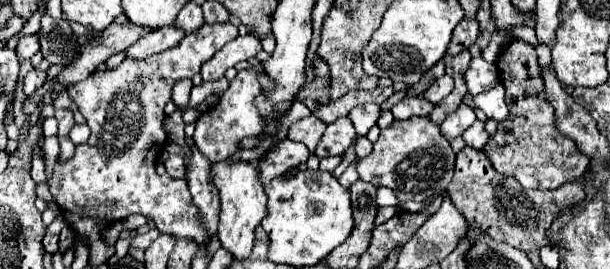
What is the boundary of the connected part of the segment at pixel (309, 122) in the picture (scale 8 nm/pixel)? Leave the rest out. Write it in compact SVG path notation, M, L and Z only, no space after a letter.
M310 115L310 117L304 117L300 121L296 121L290 131L288 131L288 139L290 141L300 141L304 143L308 149L316 149L316 143L320 141L320 135L324 133L324 129L328 127L328 123L324 123L322 119Z

